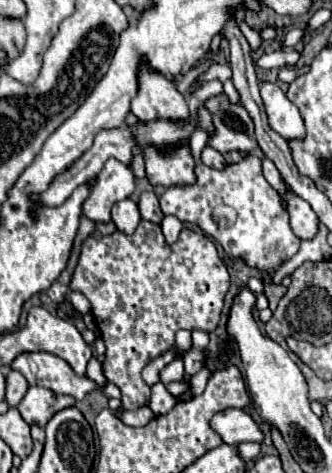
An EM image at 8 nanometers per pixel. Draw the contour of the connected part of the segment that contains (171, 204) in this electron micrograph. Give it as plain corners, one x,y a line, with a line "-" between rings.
247,156
239,164
229,164
223,170
199,162
195,174
197,184
167,188
159,196
159,206
165,216
175,216
181,222
199,226
207,236
217,240
227,254
243,258
249,266
265,272
273,272
299,250
301,240
293,234
289,216
281,208
279,194
265,180
257,156

